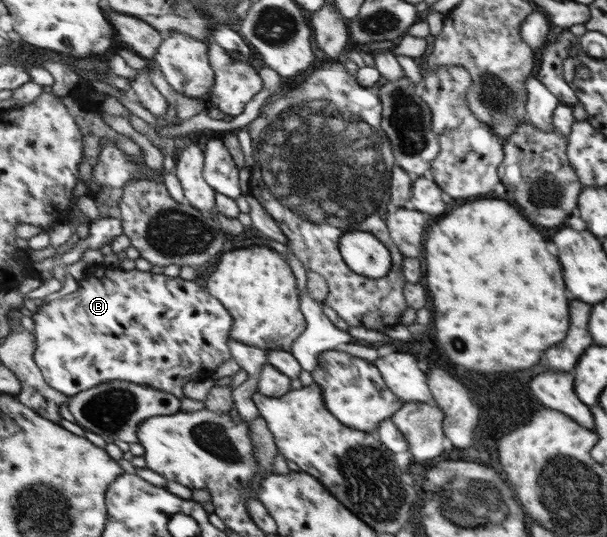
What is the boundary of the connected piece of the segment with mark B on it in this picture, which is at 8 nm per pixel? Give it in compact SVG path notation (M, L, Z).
M109 268L103 277L87 275L76 291L42 303L32 317L37 338L35 361L46 382L67 397L112 380L126 380L183 399L184 384L212 379L216 368L233 358L230 340L235 320L220 299L192 280L164 273Z

